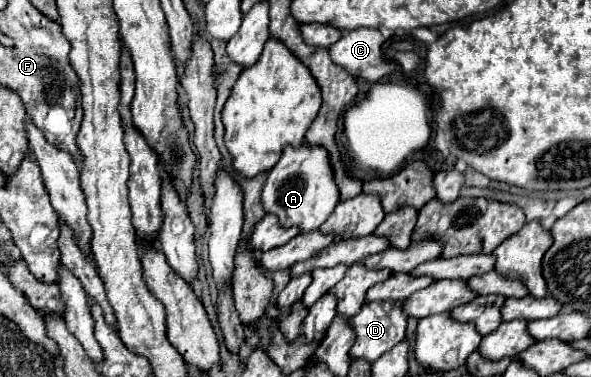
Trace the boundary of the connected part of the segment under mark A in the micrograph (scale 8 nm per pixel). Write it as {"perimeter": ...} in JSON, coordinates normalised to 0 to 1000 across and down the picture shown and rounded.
{"perimeter":[[[516,377],[506,393],[486,387],[475,424],[455,451],[442,541],[452,568],[465,568],[479,605],[503,599],[509,621],[533,615],[557,578],[574,536],[574,504],[563,483],[563,456],[557,440],[557,408],[543,393],[526,393]]]}

